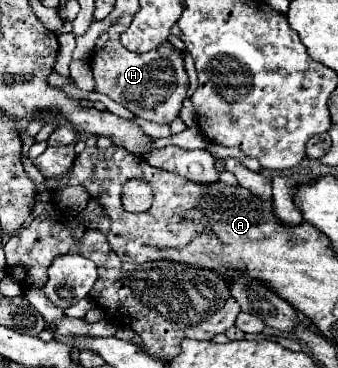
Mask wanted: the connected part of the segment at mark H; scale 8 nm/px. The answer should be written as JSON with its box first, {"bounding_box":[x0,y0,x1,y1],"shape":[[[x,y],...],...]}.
{"bounding_box":[91,17,189,125],"shape":[[[121,17],[107,33],[103,33],[91,53],[91,69],[95,79],[95,93],[107,95],[113,101],[125,105],[135,115],[159,125],[169,125],[181,111],[183,99],[189,89],[189,79],[183,67],[183,53],[163,43],[147,53],[131,53],[119,43],[119,31],[125,29],[131,17]]]}

